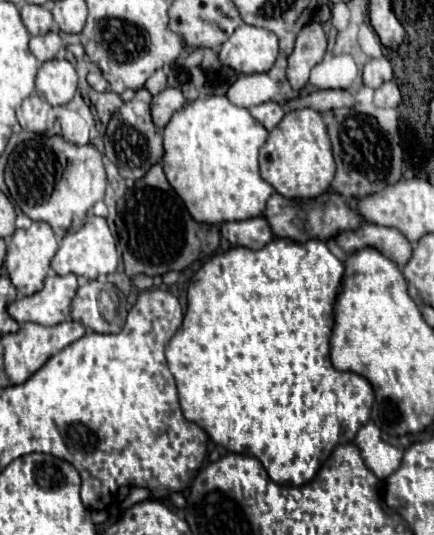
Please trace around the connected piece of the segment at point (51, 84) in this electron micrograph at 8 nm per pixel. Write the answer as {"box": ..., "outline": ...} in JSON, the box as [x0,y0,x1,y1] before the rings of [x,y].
{"box":[36,58,78,106],"outline":[[[64,58],[44,62],[36,76],[36,94],[52,106],[68,104],[74,98],[76,88],[78,88],[76,70]]]}

